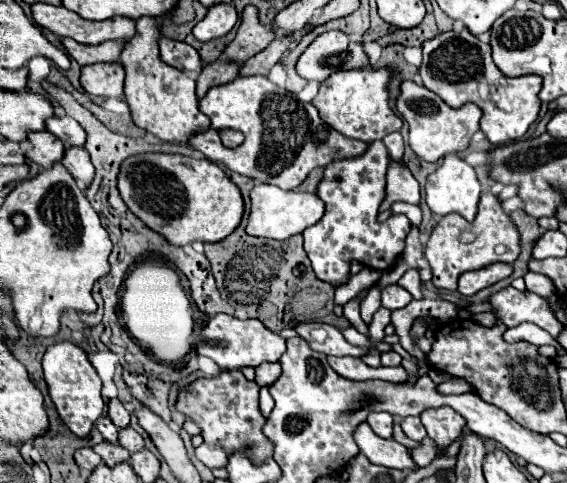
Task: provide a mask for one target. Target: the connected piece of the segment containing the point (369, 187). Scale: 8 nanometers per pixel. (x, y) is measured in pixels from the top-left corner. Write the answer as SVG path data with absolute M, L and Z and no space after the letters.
M380 140L372 142L366 154L354 160L340 160L326 166L316 190L326 202L326 212L316 226L304 232L304 250L320 280L334 286L344 284L350 274L350 260L358 260L380 272L396 266L396 258L404 250L404 238L410 232L410 220L404 214L392 216L382 224L376 220L378 208L386 198L386 168L388 150Z

